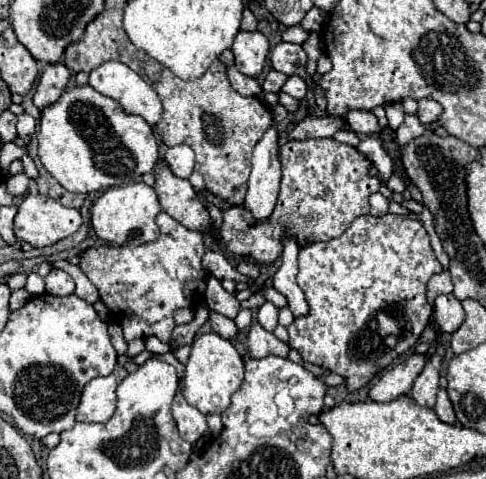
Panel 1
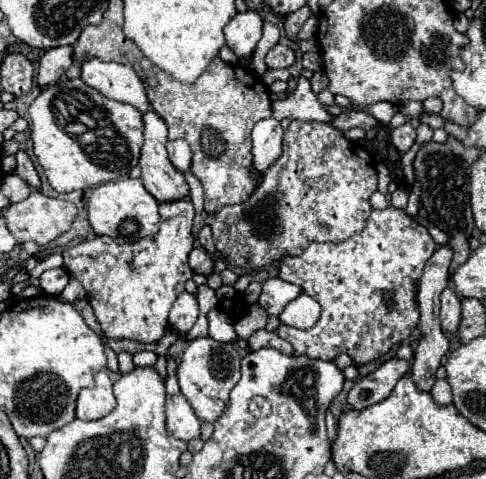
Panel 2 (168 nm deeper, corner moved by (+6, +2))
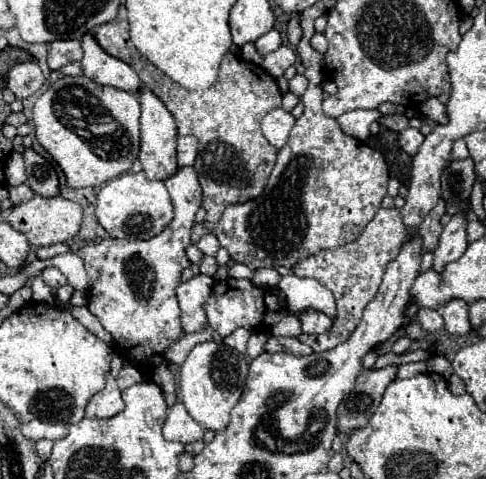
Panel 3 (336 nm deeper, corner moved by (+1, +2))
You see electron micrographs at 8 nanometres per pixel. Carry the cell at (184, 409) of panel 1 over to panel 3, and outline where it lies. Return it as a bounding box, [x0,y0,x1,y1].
[163,402,205,444]

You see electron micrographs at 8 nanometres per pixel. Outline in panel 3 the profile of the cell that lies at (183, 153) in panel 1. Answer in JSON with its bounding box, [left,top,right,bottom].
[177,136,197,166]

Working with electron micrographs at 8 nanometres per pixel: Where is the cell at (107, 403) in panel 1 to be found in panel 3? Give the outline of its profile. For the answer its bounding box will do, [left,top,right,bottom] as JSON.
[85,374,125,418]

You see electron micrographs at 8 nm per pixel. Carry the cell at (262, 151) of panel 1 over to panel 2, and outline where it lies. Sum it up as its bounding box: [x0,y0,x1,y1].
[252,118,282,172]

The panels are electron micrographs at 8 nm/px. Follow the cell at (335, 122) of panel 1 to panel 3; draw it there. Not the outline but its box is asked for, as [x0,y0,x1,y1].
[377,114,409,132]

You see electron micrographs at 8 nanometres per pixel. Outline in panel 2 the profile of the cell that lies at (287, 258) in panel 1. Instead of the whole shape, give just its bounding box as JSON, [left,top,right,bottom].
[280,296,320,330]

